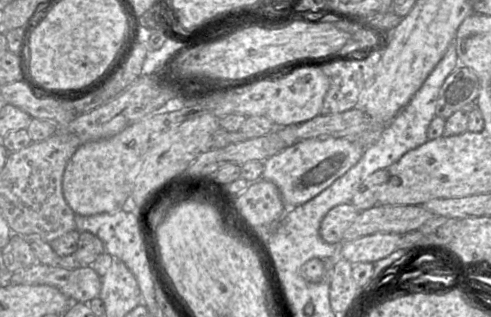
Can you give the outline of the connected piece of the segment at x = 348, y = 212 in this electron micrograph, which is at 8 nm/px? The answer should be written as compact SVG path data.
M351 203L340 204L329 210L319 229L323 240L329 244L342 244L344 232L354 222L359 212Z

